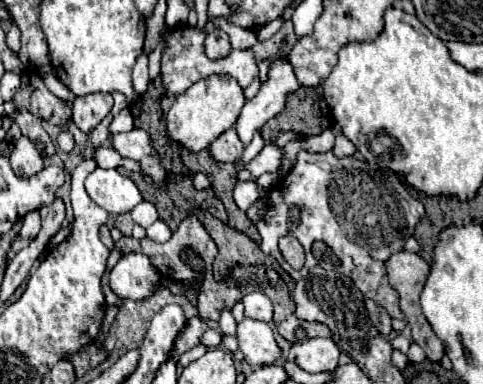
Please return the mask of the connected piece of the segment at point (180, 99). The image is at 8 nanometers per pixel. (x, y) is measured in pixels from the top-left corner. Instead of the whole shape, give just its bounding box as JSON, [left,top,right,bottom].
[165,74,247,152]

